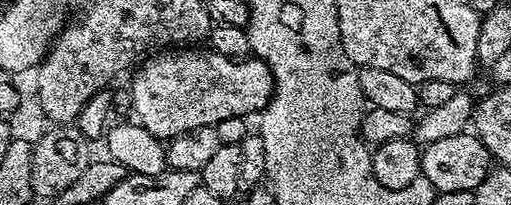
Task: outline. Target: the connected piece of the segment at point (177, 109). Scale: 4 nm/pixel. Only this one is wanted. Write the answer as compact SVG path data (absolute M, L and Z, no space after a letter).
M210 49L198 50L157 52L149 56L131 78L130 103L138 115L137 122L161 141L171 140L196 128L217 126L226 119L257 114L275 93L272 73L260 58L236 60Z

